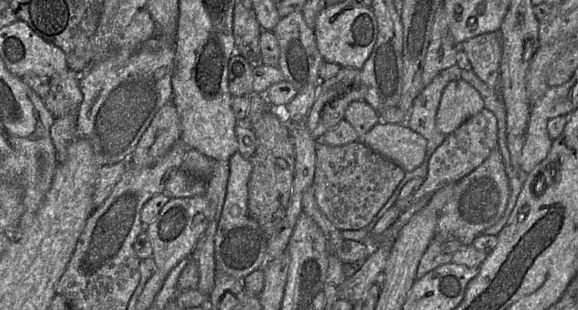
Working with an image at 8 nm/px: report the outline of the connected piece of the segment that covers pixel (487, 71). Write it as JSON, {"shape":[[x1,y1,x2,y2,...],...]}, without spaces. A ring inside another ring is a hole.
{"shape":[[500,32,478,35,459,45,467,55,473,72,490,87,499,85,499,66,502,56]]}

